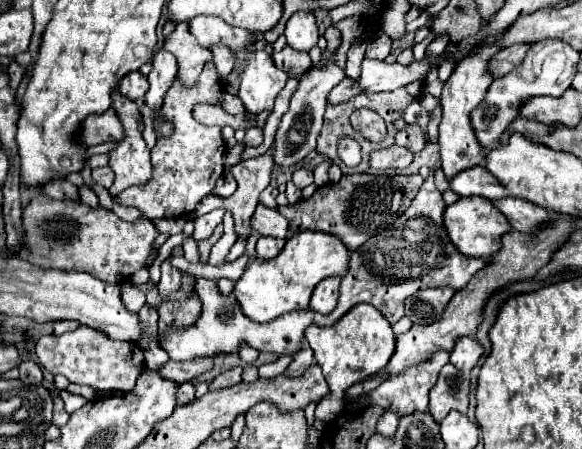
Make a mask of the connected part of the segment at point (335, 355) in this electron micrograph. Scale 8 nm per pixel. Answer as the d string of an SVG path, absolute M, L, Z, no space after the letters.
M358 303L352 307L340 321L330 327L318 327L312 323L306 329L306 341L314 351L314 361L322 367L322 373L330 385L330 395L316 405L316 419L328 421L338 415L344 407L344 393L350 385L378 373L394 353L394 333L384 315L366 303Z

